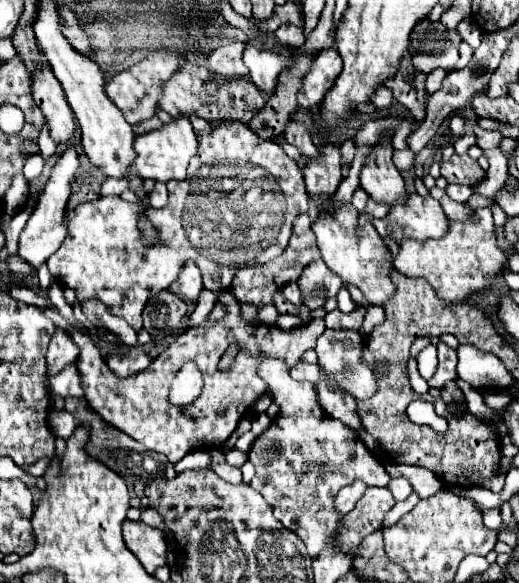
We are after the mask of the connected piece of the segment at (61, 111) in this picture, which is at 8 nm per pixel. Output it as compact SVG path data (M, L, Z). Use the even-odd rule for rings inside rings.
M48 63L42 65L42 73L38 73L34 77L32 87L34 87L34 101L42 109L44 119L48 121L52 141L56 145L60 145L60 143L70 145L76 135L76 125L74 125L76 119L74 119L74 113L66 101L62 85L50 73Z

